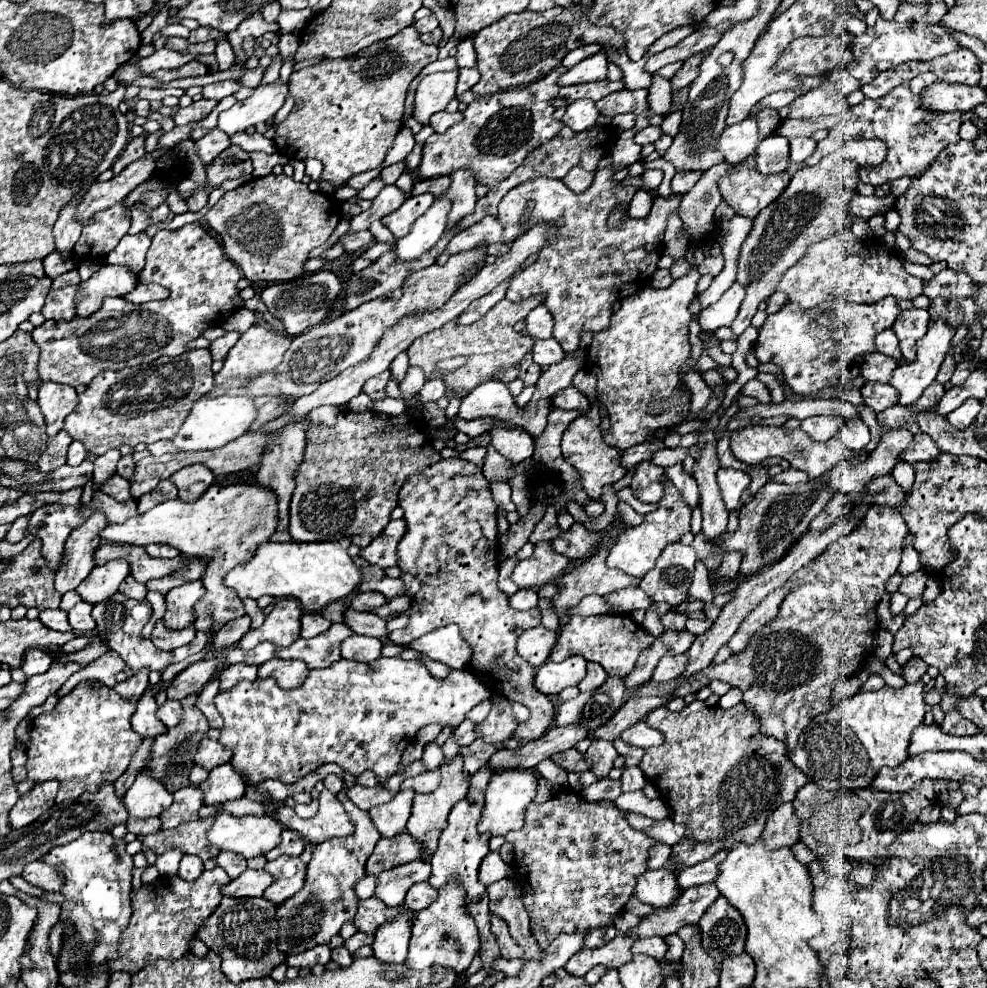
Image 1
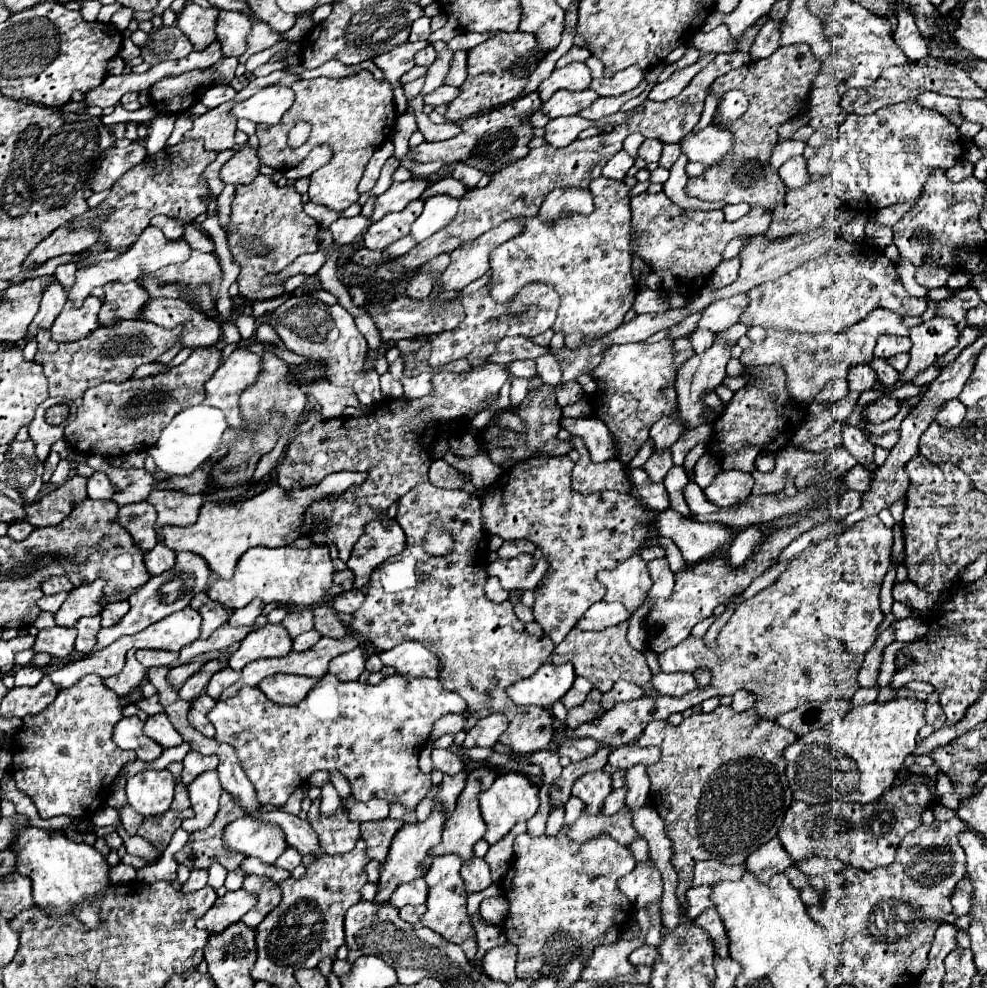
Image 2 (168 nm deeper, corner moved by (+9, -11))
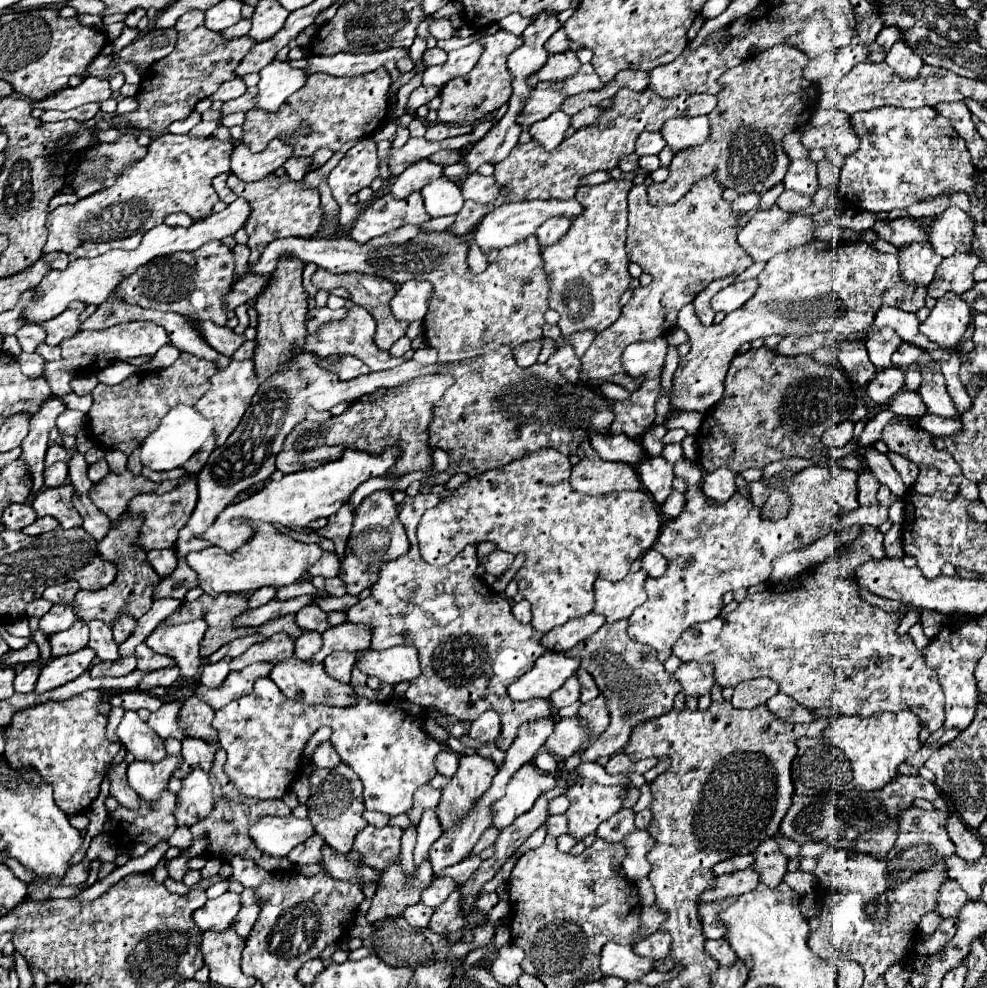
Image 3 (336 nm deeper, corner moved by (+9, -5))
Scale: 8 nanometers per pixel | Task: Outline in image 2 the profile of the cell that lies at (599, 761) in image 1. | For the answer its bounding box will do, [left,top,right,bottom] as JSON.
[572,769,614,815]

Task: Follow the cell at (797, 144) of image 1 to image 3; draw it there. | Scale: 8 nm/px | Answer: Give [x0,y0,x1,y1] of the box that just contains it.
[784,157,818,195]

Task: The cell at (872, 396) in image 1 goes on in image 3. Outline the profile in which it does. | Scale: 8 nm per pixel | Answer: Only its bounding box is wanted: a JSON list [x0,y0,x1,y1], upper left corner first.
[888,389,926,417]

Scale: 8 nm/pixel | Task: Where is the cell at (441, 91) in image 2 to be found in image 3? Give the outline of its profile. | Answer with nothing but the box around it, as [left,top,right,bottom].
[408,85,442,109]

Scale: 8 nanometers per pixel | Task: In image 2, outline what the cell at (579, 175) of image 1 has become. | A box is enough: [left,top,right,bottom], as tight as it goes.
[538,191,594,223]

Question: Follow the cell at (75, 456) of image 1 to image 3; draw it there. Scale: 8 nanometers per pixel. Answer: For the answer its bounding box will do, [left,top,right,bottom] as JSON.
[44,461,68,487]

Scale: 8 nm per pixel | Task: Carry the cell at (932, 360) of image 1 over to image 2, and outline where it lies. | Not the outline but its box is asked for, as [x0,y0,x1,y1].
[902,317,958,383]

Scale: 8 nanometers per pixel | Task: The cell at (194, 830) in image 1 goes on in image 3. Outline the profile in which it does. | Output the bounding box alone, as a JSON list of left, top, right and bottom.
[190,749,292,871]

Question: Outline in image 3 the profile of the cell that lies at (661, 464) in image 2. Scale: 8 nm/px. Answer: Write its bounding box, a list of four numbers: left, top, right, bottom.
[642,425,666,457]

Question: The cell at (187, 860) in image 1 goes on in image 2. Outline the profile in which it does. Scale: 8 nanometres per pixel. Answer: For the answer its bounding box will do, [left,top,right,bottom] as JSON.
[182,869,208,891]

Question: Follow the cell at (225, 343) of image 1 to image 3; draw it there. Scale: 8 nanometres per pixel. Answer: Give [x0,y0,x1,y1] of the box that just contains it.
[118,241,234,325]

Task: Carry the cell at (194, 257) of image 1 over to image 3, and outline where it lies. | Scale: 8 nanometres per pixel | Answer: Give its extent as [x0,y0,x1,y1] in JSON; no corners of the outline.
[44,321,168,397]

